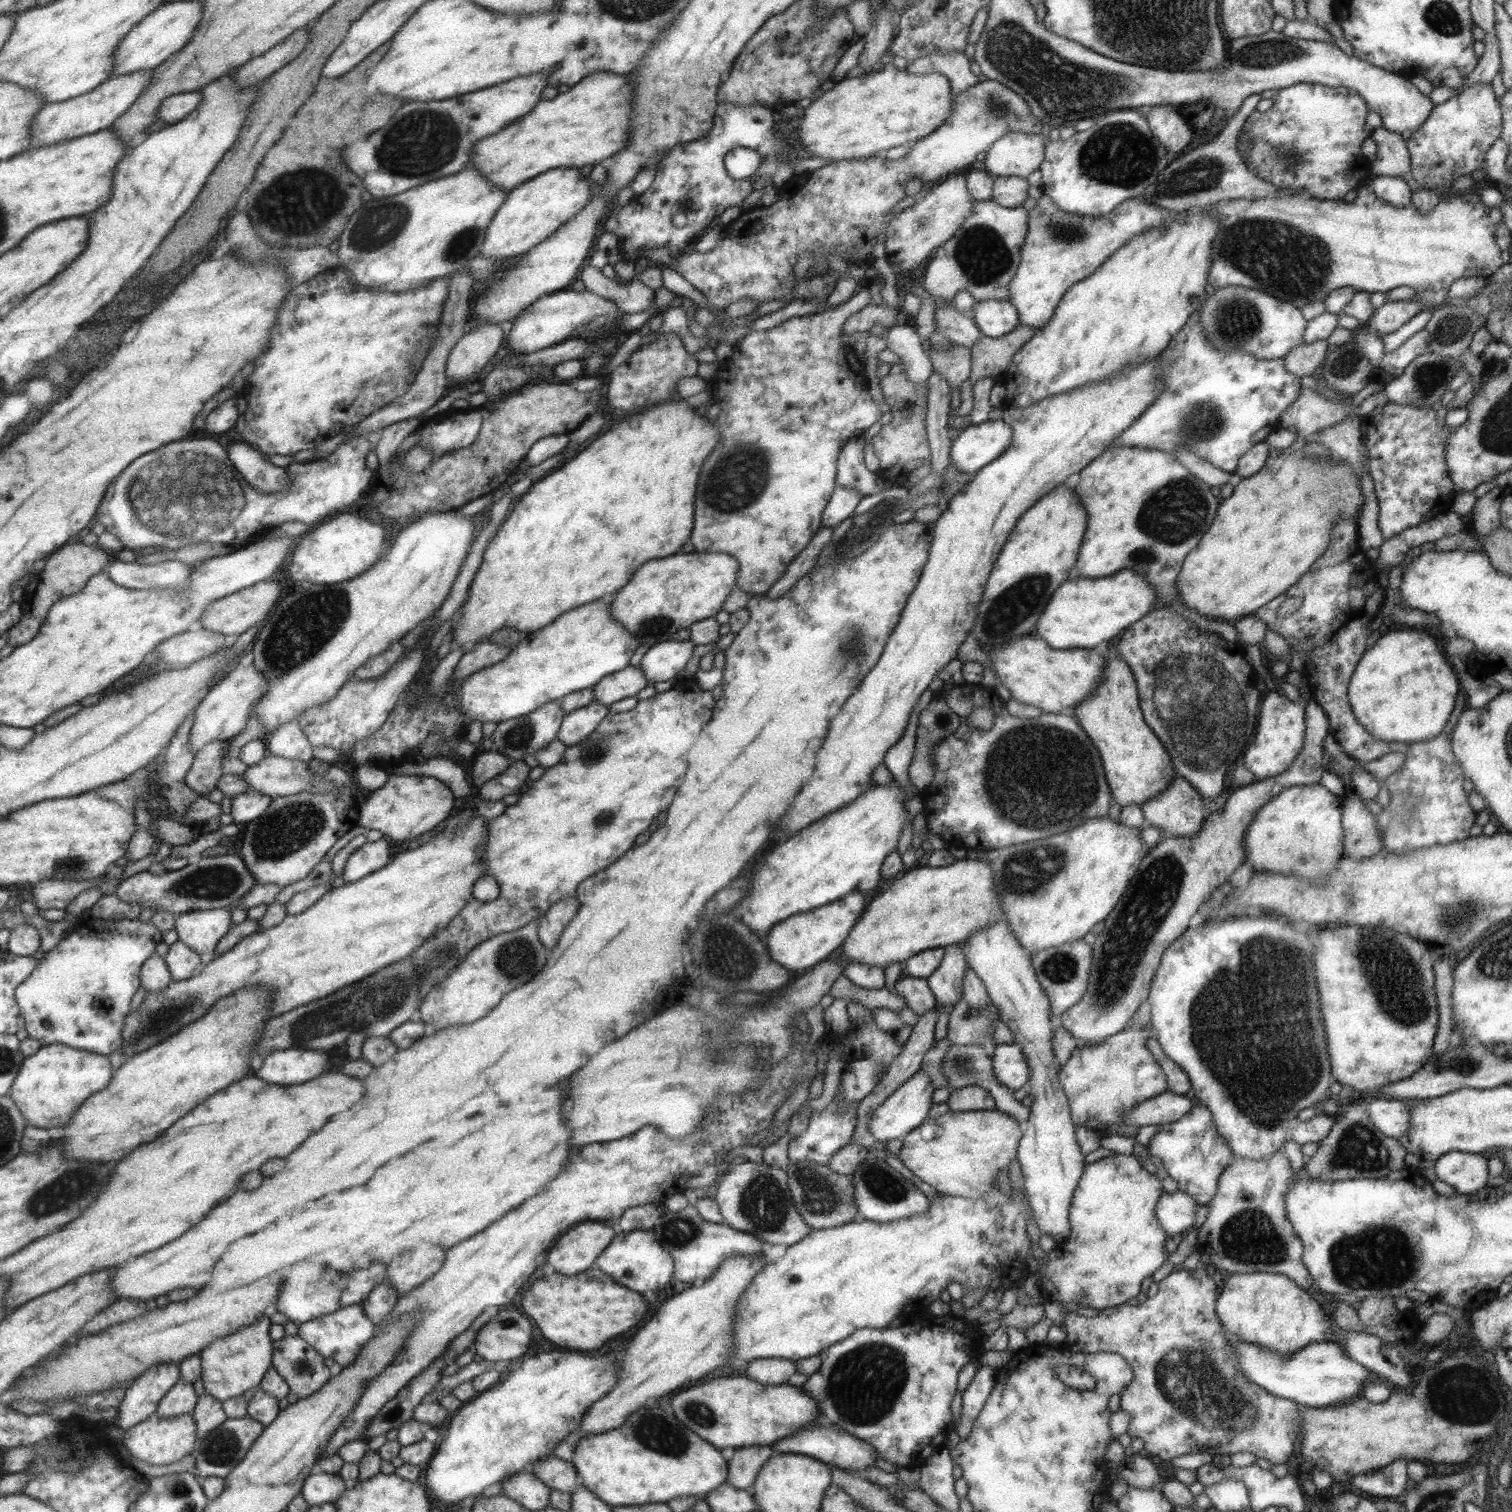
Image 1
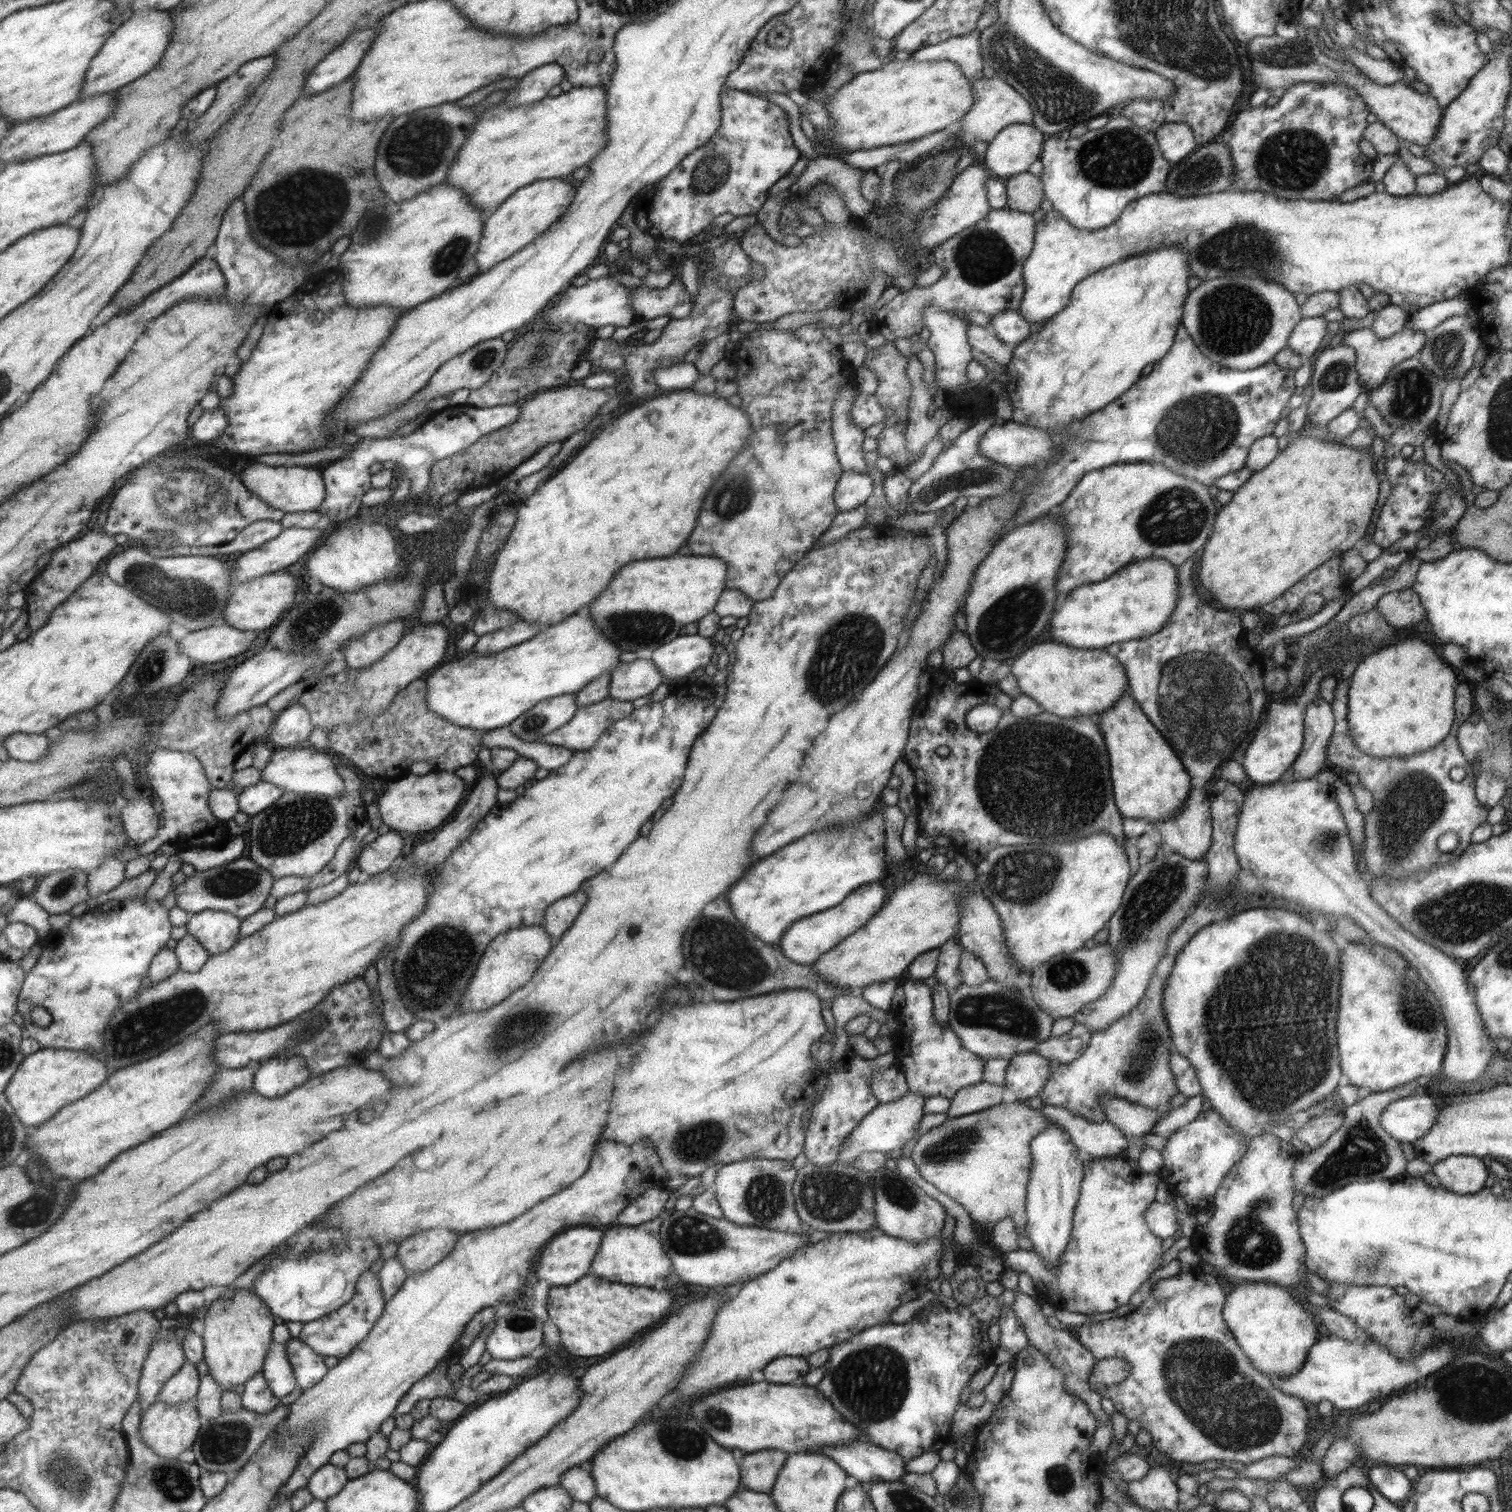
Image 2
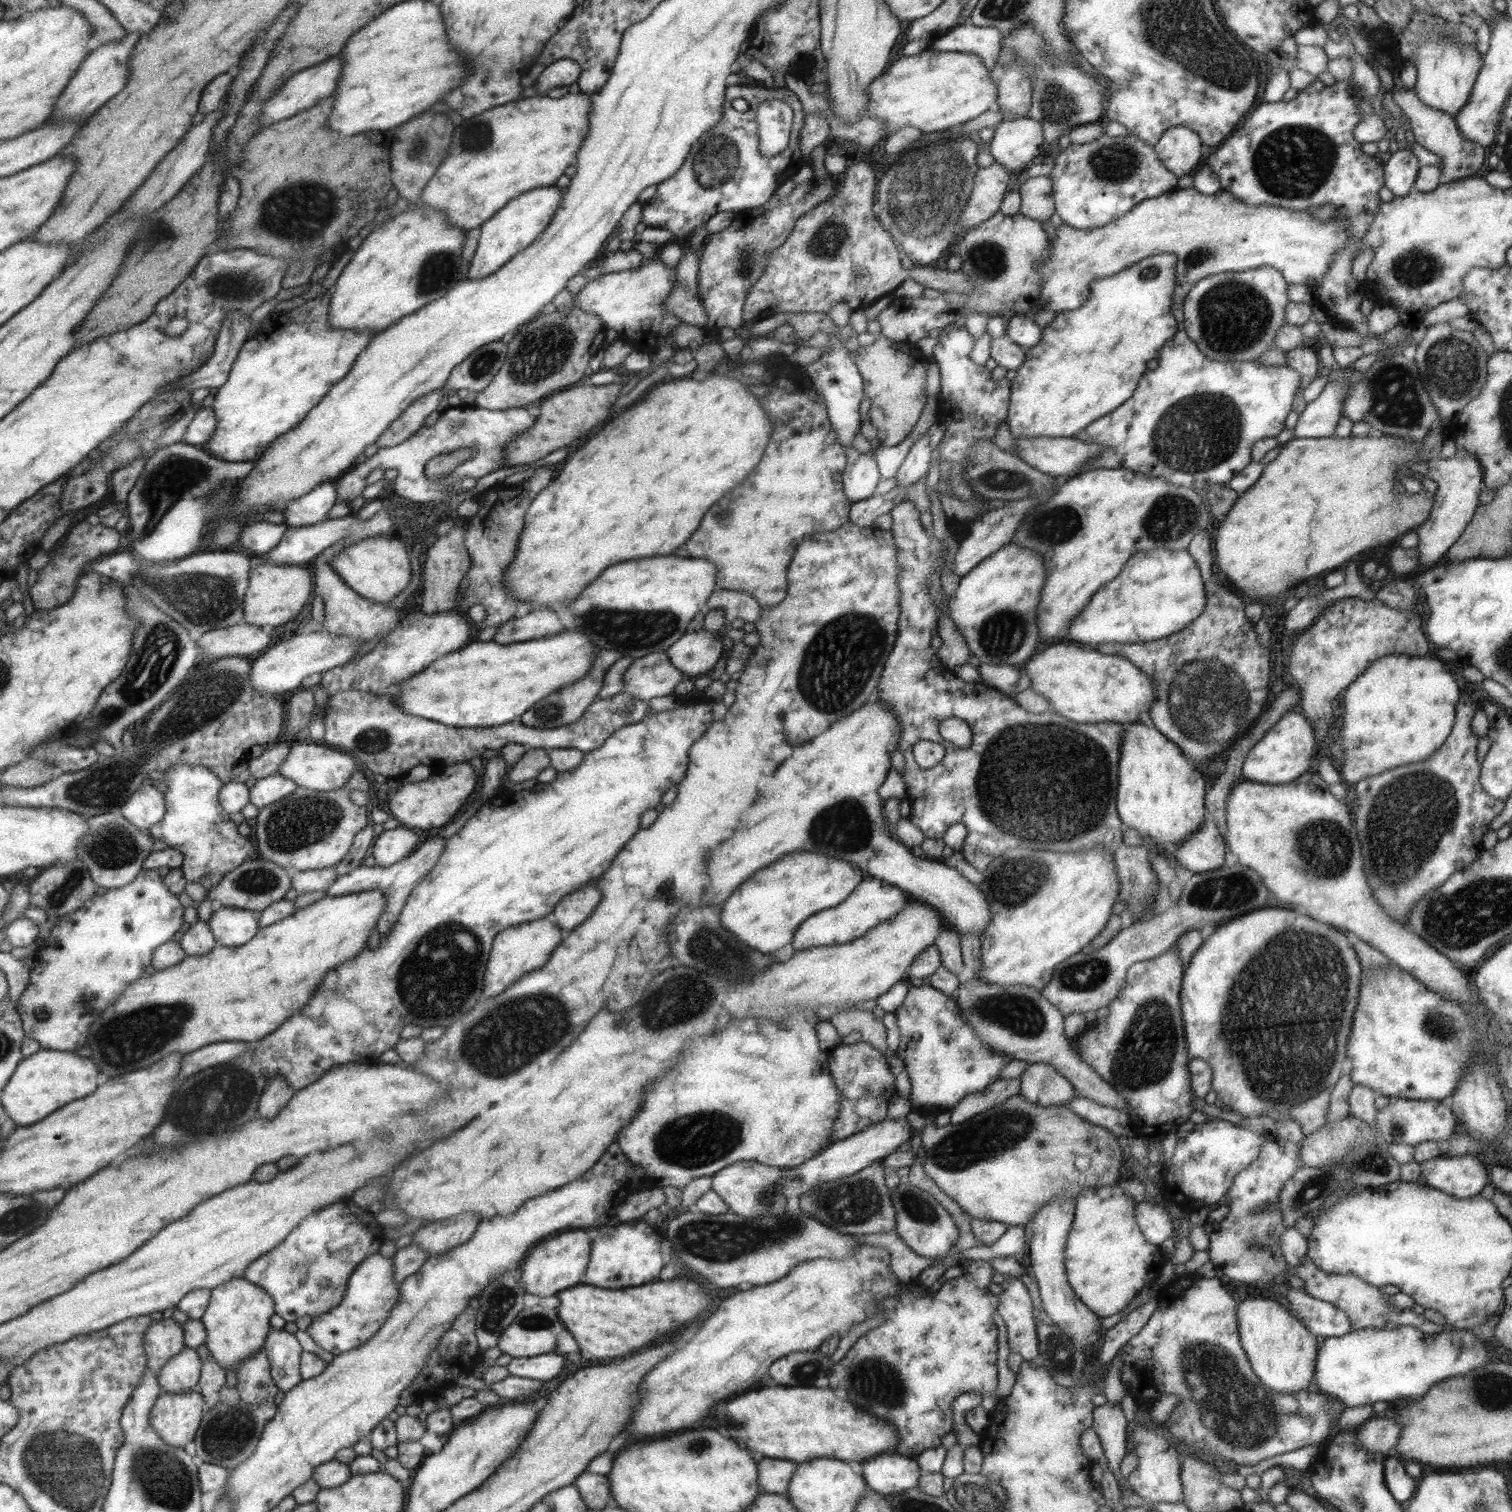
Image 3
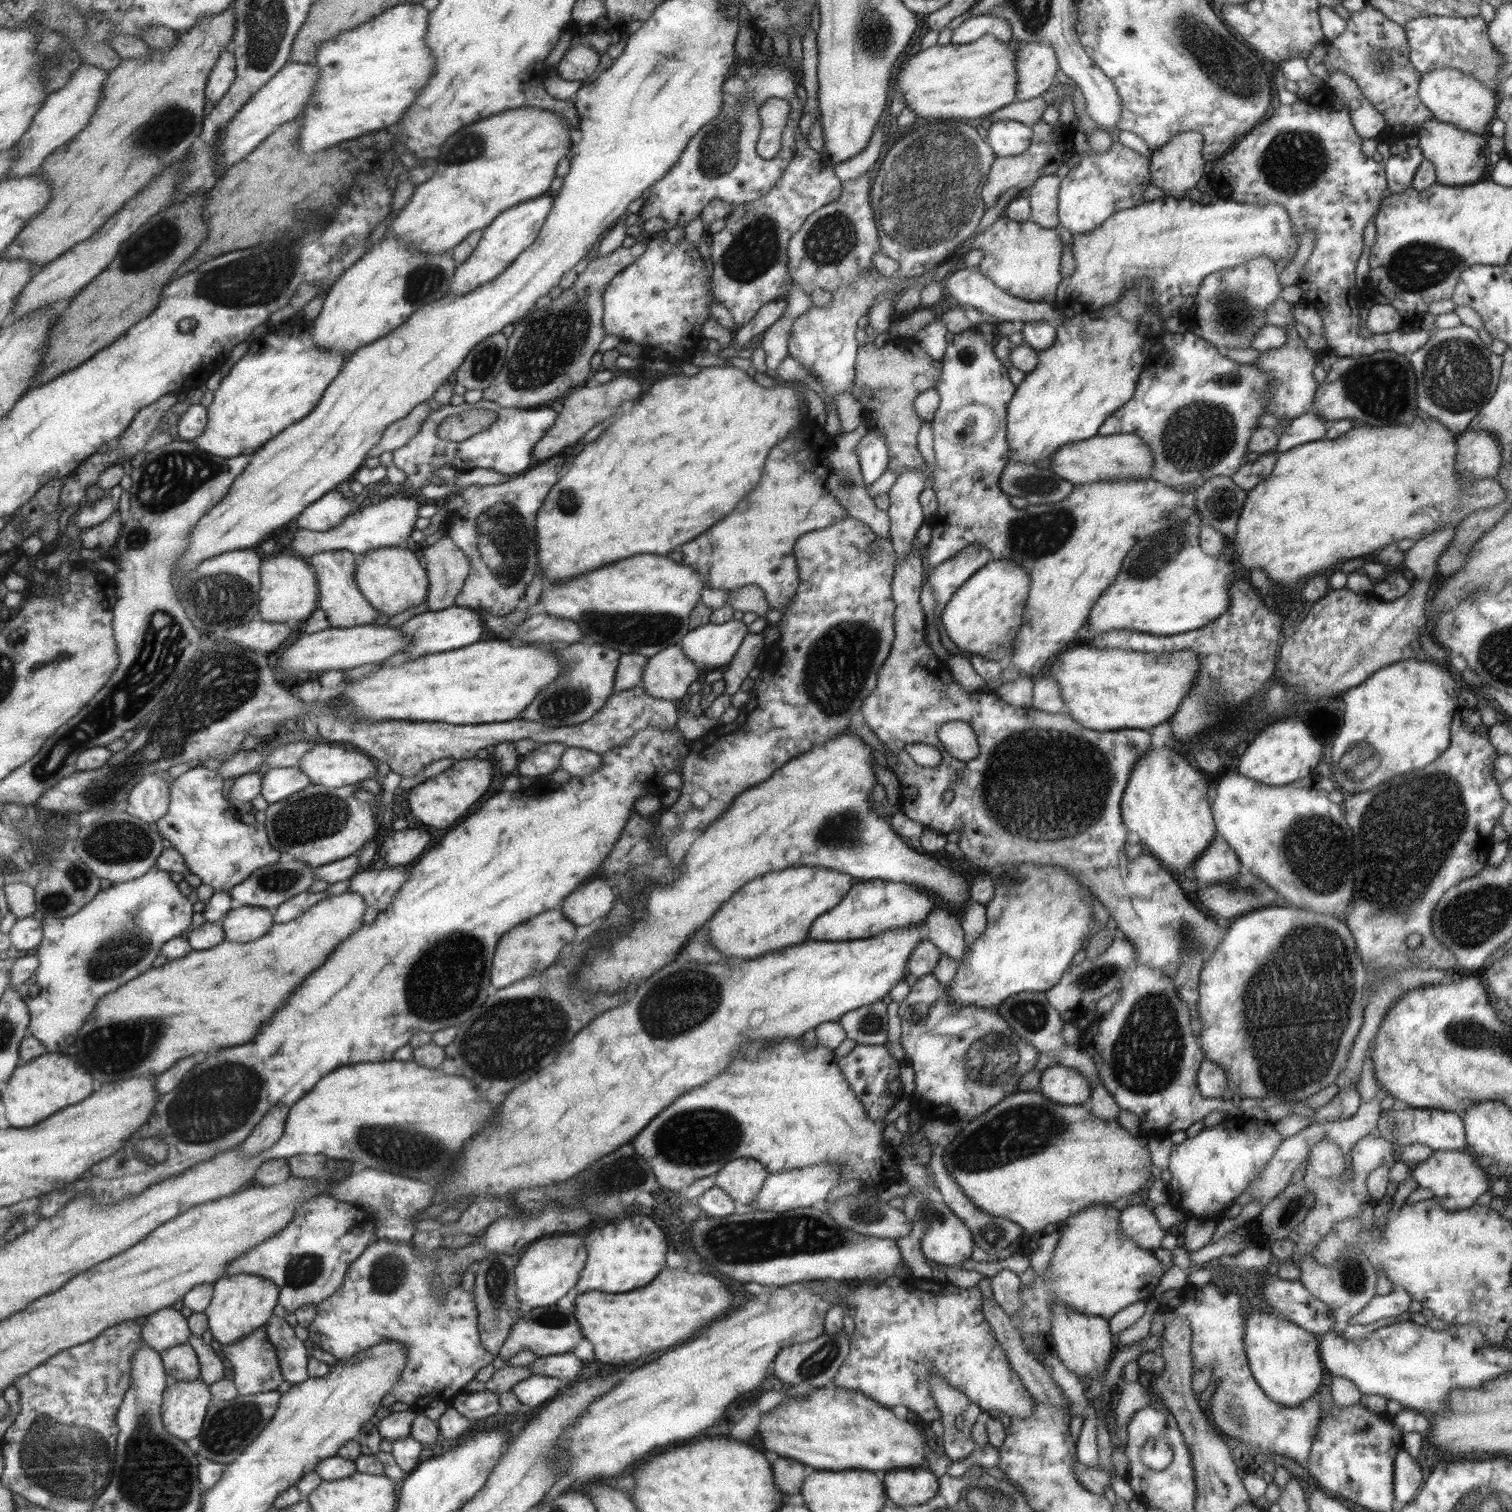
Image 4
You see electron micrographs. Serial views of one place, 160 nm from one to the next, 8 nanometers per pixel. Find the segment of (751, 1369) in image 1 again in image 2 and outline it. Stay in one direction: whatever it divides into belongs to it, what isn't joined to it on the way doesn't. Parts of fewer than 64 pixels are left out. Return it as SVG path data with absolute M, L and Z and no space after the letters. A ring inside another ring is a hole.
M782 1356L768 1362L762 1368L762 1373L765 1382L799 1386L803 1384L802 1376L810 1369L805 1358Z

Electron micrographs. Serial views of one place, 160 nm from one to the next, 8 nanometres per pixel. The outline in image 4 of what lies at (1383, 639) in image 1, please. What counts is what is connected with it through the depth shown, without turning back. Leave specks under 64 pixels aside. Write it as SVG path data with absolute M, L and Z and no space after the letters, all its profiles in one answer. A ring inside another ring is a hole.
M1401 660L1381 667L1367 680L1342 692L1344 706L1343 724L1331 744L1331 778L1342 792L1363 792L1377 787L1385 778L1395 774L1423 768L1431 760L1441 756L1450 741L1450 724L1453 713L1459 707L1457 696L1460 688L1455 680L1433 662Z

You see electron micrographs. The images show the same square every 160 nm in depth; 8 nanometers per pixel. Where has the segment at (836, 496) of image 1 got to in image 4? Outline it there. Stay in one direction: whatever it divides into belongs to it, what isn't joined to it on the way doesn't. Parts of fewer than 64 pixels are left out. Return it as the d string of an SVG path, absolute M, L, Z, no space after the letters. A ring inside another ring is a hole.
M868 430L856 442L854 453L860 466L861 479L868 487L881 477L888 466L889 455L885 439L878 432Z

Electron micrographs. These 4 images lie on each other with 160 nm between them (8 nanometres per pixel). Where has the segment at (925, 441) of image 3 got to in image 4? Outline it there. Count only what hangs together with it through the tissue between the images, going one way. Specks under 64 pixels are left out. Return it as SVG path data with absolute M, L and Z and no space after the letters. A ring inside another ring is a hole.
M917 469L902 472L887 495L891 546L897 559L904 559L913 546L917 529L924 523L919 494L927 485L924 474Z

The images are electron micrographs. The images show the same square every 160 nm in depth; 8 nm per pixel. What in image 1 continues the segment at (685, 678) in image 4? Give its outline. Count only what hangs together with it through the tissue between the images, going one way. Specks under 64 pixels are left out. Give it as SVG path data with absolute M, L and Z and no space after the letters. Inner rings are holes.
M627 665L623 670L600 678L592 687L592 693L595 701L608 706L622 698L637 695L647 685L649 682L642 670L638 666Z

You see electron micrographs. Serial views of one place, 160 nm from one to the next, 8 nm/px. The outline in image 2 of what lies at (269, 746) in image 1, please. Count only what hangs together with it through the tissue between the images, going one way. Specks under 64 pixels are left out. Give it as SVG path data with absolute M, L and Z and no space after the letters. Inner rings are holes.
M291 702L275 716L270 729L269 740L272 740L277 748L301 748L299 743L307 740L312 731L308 710L297 702Z

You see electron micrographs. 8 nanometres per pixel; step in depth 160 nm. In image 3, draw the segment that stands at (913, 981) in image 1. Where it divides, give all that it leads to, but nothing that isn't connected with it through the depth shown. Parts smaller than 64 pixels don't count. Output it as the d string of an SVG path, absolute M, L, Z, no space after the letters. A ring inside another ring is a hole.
M925 981L918 988L911 985L907 996L893 1013L900 1034L896 1054L904 1062L904 1068L908 1074L911 1085L908 1102L913 1110L920 1106L927 1106L939 1112L948 1111L961 1098L965 1098L965 1094L983 1092L988 1084L999 1079L1000 1068L1013 1059L983 1046L982 1042L977 1039L977 1035L971 1031L971 1027L963 1023L963 1019L957 1014L956 1006L957 1003L951 997L932 988Z

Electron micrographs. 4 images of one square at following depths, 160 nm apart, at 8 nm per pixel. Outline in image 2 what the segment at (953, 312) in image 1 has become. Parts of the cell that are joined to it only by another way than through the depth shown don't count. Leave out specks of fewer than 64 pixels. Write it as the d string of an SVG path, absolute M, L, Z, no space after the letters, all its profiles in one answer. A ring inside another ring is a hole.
M967 322L966 341L970 348L983 352L997 364L1005 366L1012 355L1012 346L1001 342L988 327Z

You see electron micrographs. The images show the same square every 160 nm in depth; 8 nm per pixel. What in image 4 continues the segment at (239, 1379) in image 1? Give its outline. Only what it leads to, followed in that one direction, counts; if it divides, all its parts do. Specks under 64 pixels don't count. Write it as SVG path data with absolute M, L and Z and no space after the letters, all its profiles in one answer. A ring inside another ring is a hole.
M252 1274L223 1275L212 1283L212 1297L204 1310L212 1340L221 1346L237 1342L254 1330L264 1327L278 1302L278 1286L262 1276Z

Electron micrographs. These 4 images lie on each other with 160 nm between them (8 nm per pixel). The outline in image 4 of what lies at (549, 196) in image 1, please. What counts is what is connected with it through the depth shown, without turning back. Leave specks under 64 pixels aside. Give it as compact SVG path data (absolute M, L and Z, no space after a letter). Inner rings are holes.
M541 195L531 200L517 203L502 210L484 229L476 247L466 258L465 262L456 265L455 273L451 277L448 292L452 295L460 295L477 288L477 285L491 282L509 266L516 256L527 248L541 230L547 213L551 210L552 199L547 195Z

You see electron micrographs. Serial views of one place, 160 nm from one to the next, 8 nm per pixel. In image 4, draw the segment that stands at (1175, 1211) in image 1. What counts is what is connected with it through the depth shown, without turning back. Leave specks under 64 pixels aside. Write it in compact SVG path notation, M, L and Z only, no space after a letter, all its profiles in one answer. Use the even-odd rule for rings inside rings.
M1127 1205L1120 1210L1119 1228L1121 1234L1133 1240L1140 1247L1154 1250L1161 1246L1163 1237L1167 1234L1161 1228L1157 1217L1145 1205Z

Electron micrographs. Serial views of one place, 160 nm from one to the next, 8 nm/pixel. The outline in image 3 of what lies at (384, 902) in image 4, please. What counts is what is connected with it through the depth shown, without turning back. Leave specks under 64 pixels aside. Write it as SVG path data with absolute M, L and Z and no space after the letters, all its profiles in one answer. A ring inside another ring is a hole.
M443 837L431 838L431 840L425 840L425 842L419 844L408 857L398 860L393 865L383 867L374 864L372 867L367 867L361 864L349 872L335 877L335 880L324 889L324 894L325 896L337 896L369 889L381 890L385 895L386 903L383 912L376 922L376 929L380 937L386 936L392 930L394 920L405 904L407 896L439 860L444 846L446 846L446 839Z

